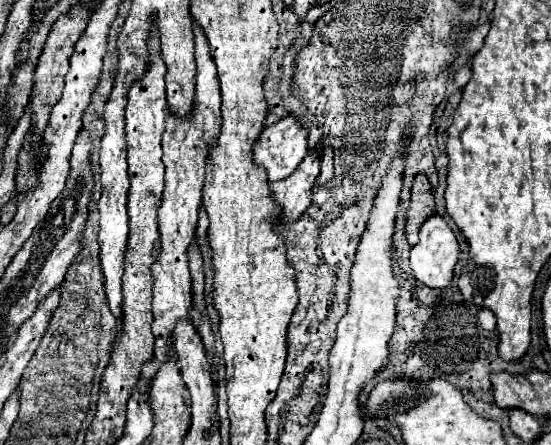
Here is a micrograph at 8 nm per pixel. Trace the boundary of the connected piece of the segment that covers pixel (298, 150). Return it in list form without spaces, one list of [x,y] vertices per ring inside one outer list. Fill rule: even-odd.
[[[284,117],[272,123],[254,143],[254,165],[266,169],[268,181],[288,177],[308,153],[306,135],[308,133],[294,117]]]

